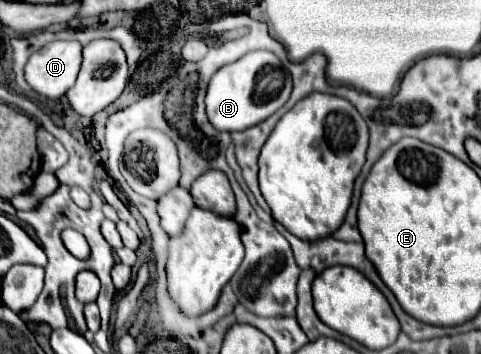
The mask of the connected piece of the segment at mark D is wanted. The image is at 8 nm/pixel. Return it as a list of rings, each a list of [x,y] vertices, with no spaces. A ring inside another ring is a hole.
[[[56,40],[46,46],[42,46],[38,52],[34,52],[26,64],[26,82],[42,96],[46,98],[60,98],[60,92],[66,94],[68,88],[74,86],[78,70],[82,62],[82,44],[80,42],[68,42],[68,40]]]

